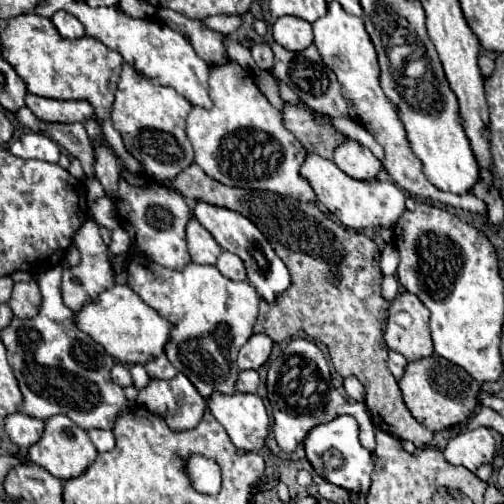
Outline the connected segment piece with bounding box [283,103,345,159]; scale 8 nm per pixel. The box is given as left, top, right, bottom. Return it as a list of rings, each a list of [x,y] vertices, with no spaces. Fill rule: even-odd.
[[[291,103],[285,105],[283,119],[287,129],[301,141],[307,153],[317,153],[325,159],[333,159],[335,147],[341,143],[341,139],[345,139],[345,135],[335,133],[329,125],[323,125],[317,119],[313,121],[309,109],[301,109]]]

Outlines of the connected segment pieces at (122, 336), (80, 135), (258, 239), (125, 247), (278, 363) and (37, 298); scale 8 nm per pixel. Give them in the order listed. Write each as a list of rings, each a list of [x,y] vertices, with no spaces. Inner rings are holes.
[[[119,285],[103,291],[95,303],[85,305],[77,315],[77,327],[91,335],[97,343],[105,347],[105,351],[115,357],[121,363],[141,363],[155,359],[155,355],[161,355],[165,351],[167,341],[171,339],[171,327],[173,323],[163,319],[155,309],[151,309],[141,299],[127,299],[125,289],[119,289]]]
[[[21,107],[13,115],[27,129],[47,135],[49,139],[59,143],[63,149],[67,149],[73,157],[77,157],[85,171],[85,179],[95,177],[93,175],[93,163],[95,163],[93,145],[91,145],[91,139],[87,135],[83,123],[47,123],[47,121],[37,119],[27,107]]]
[[[197,203],[195,219],[213,235],[213,239],[219,243],[221,249],[231,251],[241,257],[241,261],[245,263],[245,269],[247,269],[247,279],[255,287],[259,299],[263,299],[267,303],[275,303],[275,299],[291,285],[291,277],[289,277],[285,263],[275,255],[275,251],[269,245],[269,241],[265,239],[265,235],[247,217],[243,217],[237,211],[223,209],[223,207]]]
[[[123,227],[113,229],[113,241],[109,245],[111,255],[119,255],[119,253],[129,251],[129,249],[131,249],[131,237],[127,235],[127,231],[123,231]]]
[[[291,339],[281,357],[271,361],[267,373],[267,391],[269,403],[273,407],[273,433],[279,447],[285,453],[297,449],[297,445],[305,439],[305,435],[319,423],[327,423],[337,415],[353,415],[361,427],[361,443],[369,451],[375,449],[375,427],[371,423],[371,415],[365,403],[347,403],[331,383],[329,363],[323,351],[307,339]]]
[[[37,281],[31,283],[15,283],[13,295],[9,299],[9,307],[17,319],[31,319],[37,315],[41,305],[41,293]]]

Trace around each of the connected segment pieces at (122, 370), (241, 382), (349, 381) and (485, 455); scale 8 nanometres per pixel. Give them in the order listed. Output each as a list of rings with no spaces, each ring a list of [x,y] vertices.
[[[117,363],[117,365],[111,369],[111,379],[113,379],[113,383],[117,383],[117,385],[121,385],[121,387],[129,387],[129,385],[133,383],[129,369],[127,369],[125,365],[121,365],[121,363]]]
[[[241,371],[237,379],[237,391],[243,393],[257,393],[259,387],[259,375],[257,371]]]
[[[345,377],[345,381],[343,381],[343,387],[345,387],[345,391],[347,391],[347,395],[351,397],[351,399],[355,399],[355,401],[365,401],[365,389],[363,389],[363,385],[361,385],[361,381],[357,379],[357,377]]]
[[[489,427],[465,431],[447,443],[443,455],[451,465],[463,465],[475,473],[481,465],[493,461],[495,437]]]

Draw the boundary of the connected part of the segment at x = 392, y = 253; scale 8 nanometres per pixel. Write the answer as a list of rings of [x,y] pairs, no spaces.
[[[385,245],[383,253],[381,253],[381,273],[383,275],[395,275],[397,273],[397,265],[399,265],[399,253],[393,245]]]

